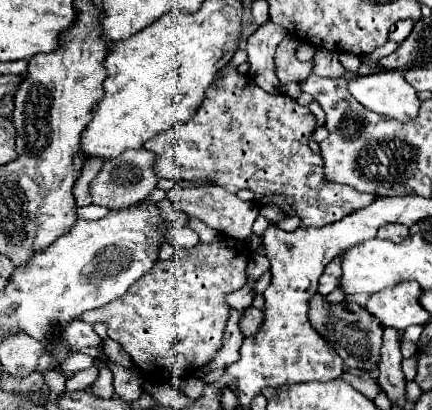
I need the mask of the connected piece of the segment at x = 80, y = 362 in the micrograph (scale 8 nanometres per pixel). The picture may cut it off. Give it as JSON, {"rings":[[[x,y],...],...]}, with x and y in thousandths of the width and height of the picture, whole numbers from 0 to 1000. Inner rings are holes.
{"rings":[[[174,856],[174,861],[169,861],[169,871],[160,871],[160,876],[146,885],[146,895],[141,895],[141,900],[146,900],[150,910],[169,915],[169,910],[178,910],[178,905],[188,905],[188,900],[211,895],[211,890],[215,890],[215,871],[192,866],[192,861]]]}

